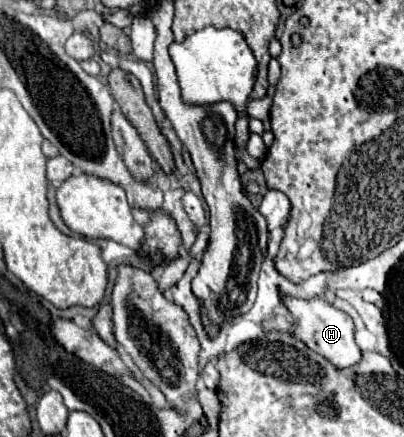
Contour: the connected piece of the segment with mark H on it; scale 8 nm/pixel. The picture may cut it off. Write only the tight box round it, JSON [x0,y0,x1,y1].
[281,292,361,368]

